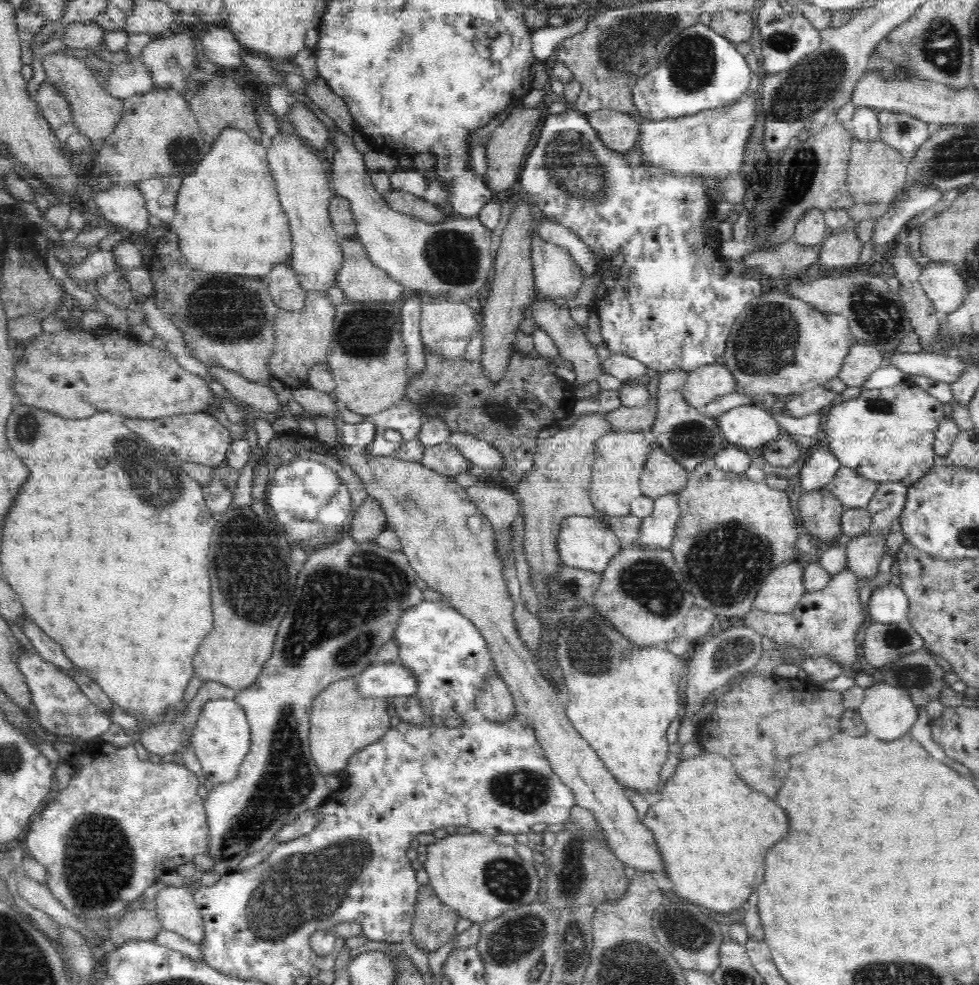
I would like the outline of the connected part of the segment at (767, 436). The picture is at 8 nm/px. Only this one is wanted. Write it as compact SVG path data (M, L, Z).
M763 402L732 408L716 421L727 442L746 450L762 447L784 434Z

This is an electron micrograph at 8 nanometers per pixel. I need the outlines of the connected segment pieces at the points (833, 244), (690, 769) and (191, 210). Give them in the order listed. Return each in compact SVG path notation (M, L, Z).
M851 227L823 239L816 264L824 268L848 266L860 259L862 243Z
M703 752L700 756L679 762L674 774L662 790L662 799L649 806L642 824L654 833L658 852L665 872L673 882L671 890L676 896L728 915L739 909L764 880L764 856L770 844L776 844L788 832L788 818L776 802L760 792L754 792L734 772L733 764L716 752Z
M226 128L212 144L204 160L198 164L198 168L184 178L169 229L178 235L179 249L190 268L203 272L266 277L264 274L268 274L274 264L288 260L293 252L291 230L270 172L267 158L270 146L270 138L260 140L238 128Z

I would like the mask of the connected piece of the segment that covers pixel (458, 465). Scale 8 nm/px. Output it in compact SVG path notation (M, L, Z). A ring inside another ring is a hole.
M444 442L426 449L421 463L450 477L456 474L468 474L472 462L454 445Z

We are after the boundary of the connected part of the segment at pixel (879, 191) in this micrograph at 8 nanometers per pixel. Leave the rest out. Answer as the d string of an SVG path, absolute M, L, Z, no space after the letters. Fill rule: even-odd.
M854 137L847 170L846 184L855 203L890 203L898 198L907 180L905 159L898 150L880 140L860 141Z

